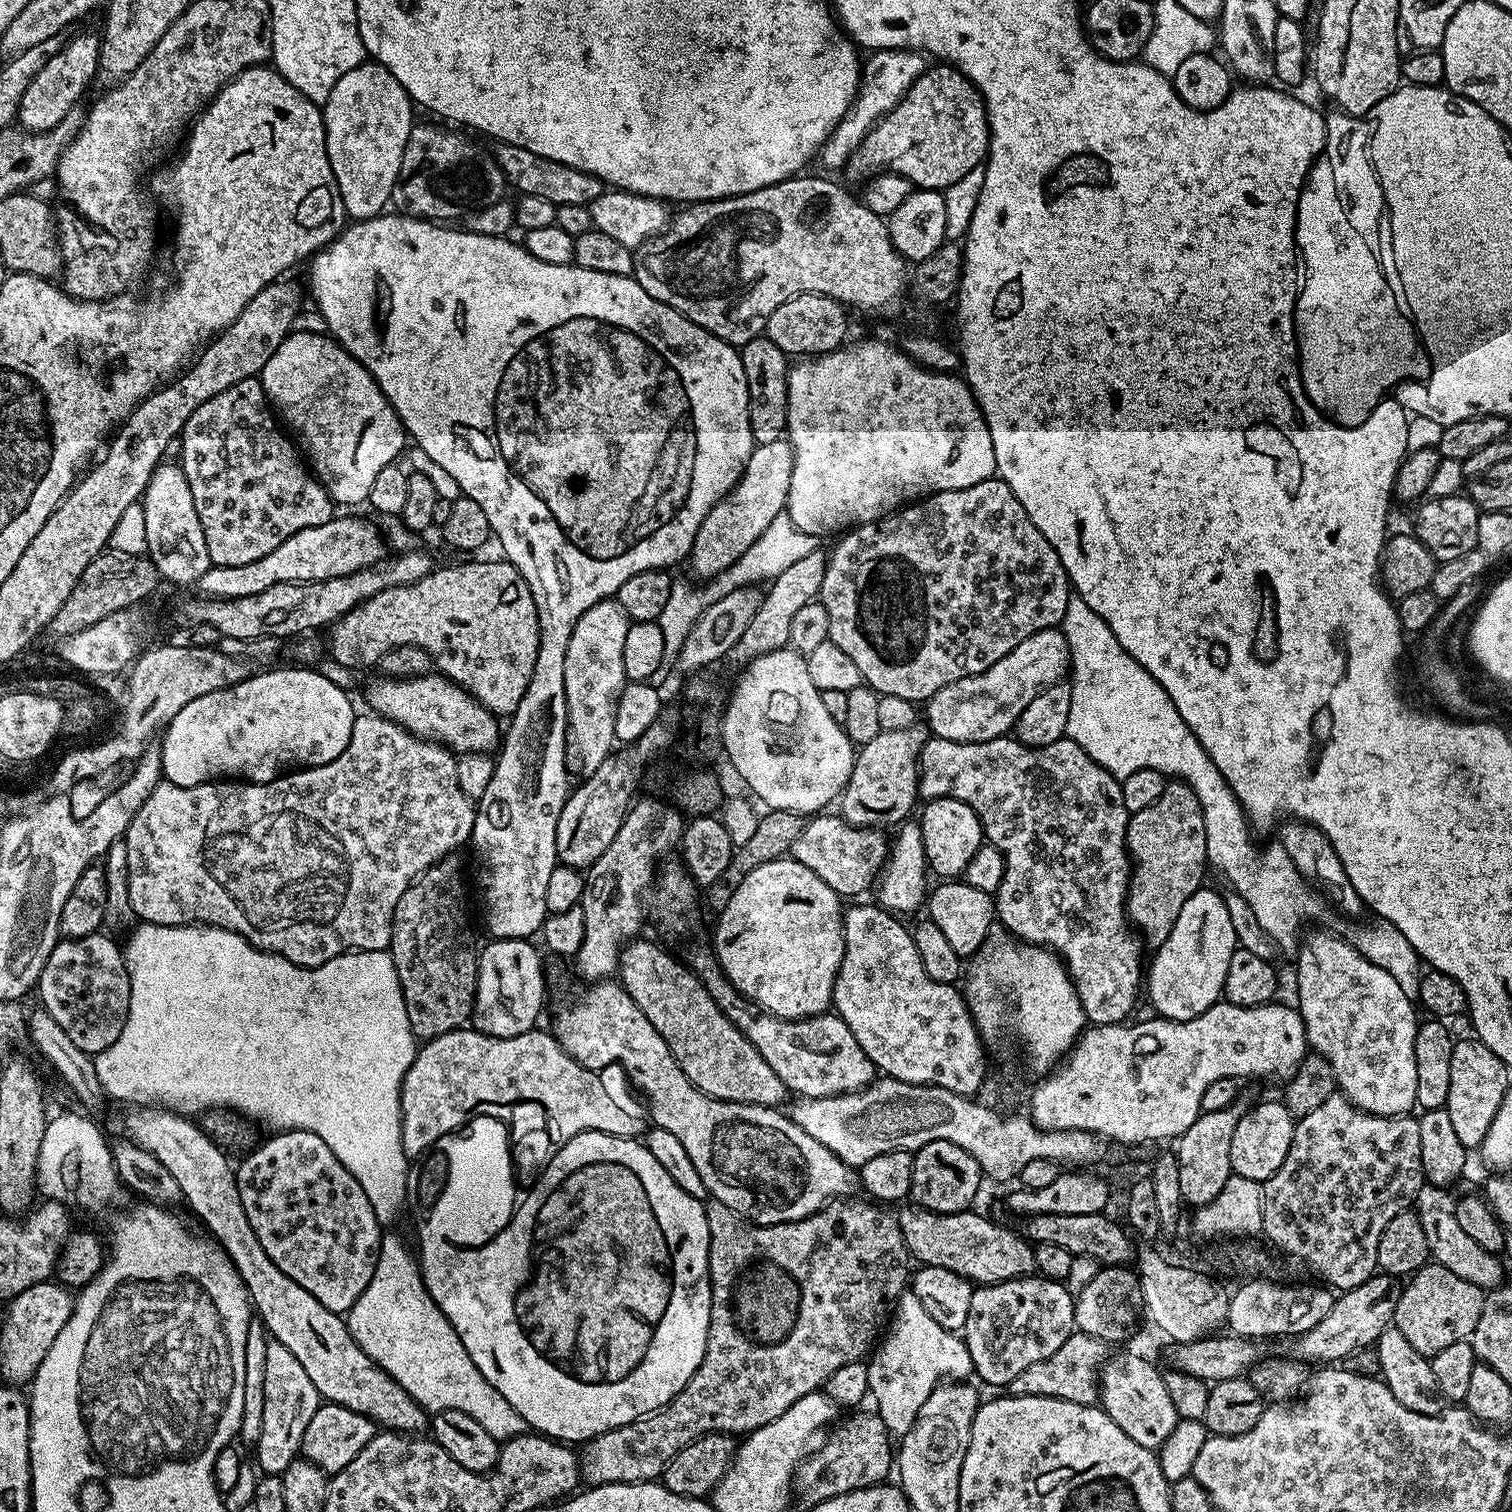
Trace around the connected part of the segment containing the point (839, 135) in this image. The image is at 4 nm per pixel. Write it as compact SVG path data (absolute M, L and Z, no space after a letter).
M882 48L873 51L869 56L872 57L863 61L860 88L852 99L852 107L840 119L838 126L818 153L818 160L828 168L843 169L866 138L868 131L898 104L906 90L910 90L912 83L926 70L925 57L919 52L902 48Z

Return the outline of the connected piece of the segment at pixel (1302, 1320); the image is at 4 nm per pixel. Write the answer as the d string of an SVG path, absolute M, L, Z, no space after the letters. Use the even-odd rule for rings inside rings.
M1256 1278L1245 1279L1248 1281L1229 1298L1226 1328L1233 1336L1301 1336L1306 1330L1314 1330L1314 1326L1330 1314L1334 1296L1327 1287L1311 1288L1308 1284L1279 1284L1276 1280L1252 1279Z

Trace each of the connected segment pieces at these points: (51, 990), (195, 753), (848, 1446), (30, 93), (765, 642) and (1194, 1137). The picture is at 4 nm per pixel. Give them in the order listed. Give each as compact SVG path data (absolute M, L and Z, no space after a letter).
M92 933L84 935L81 939L64 938L57 941L36 987L37 993L40 992L41 1007L44 1007L54 1018L54 1022L69 1035L74 1046L91 1056L108 1049L121 1036L122 1026L125 1025L129 1012L130 984L123 949L105 934Z
M296 667L300 668L276 668L273 672L257 671L249 676L247 680L238 682L232 688L223 688L217 692L202 694L202 698L194 698L194 702L182 706L182 710L178 710L178 714L173 720L168 721L162 732L162 736L164 734L164 744L161 743L159 745L159 750L160 770L163 779L169 784L177 784L187 788L198 786L199 784L211 784L219 781L221 778L231 778L236 782L247 782L250 784L267 784L289 770L317 768L323 764L334 762L334 758L338 758L338 754L342 754L342 750L346 750L346 746L350 742L352 727L358 715L357 709L352 709L352 700L350 698L352 696L347 691L334 686L334 683L330 682L328 677L324 677L323 674L318 672L315 667Z
M856 1410L845 1415L848 1417L845 1418L844 1424L837 1423L827 1433L828 1441L817 1452L809 1451L797 1466L794 1477L794 1496L805 1506L811 1506L859 1488L870 1488L874 1484L889 1479L888 1471L891 1468L893 1471L894 1468L893 1437L886 1430L878 1414L864 1411Z
M96 35L76 36L69 44L61 43L46 66L34 74L34 82L26 86L26 94L22 94L16 115L19 127L26 132L45 132L58 126L58 122L62 122L62 118L66 118L66 114L81 103L80 95L87 90L92 75L97 75L100 66L100 42L101 37Z
M816 549L778 574L767 585L754 618L751 619L738 642L734 643L733 648L728 652L727 663L747 666L754 658L762 654L770 654L788 644L792 619L798 615L798 610L802 610L802 606L806 606L819 597L822 578L825 577L827 557L823 549Z
M1236 1102L1231 1107L1203 1112L1174 1144L1174 1153L1178 1164L1181 1198L1185 1205L1199 1206L1208 1204L1226 1186L1226 1182L1234 1175L1230 1166L1230 1142L1234 1138L1234 1126L1244 1117L1245 1105Z

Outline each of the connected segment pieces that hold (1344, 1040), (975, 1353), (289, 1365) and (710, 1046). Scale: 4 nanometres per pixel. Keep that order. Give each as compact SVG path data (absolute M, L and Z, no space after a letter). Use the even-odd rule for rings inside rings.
M1312 932L1308 937L1306 936L1303 937L1298 948L1300 957L1296 960L1296 996L1300 999L1298 1011L1300 1017L1304 1019L1304 1029L1308 1035L1311 1051L1317 1052L1322 1058L1326 1058L1326 1062L1330 1062L1330 1066L1336 1075L1337 1089L1355 1108L1360 1108L1362 1111L1375 1116L1409 1115L1416 1108L1416 1095L1418 1094L1418 1066L1414 1066L1414 1038L1418 1027L1418 1019L1416 1020L1417 1005L1410 998L1406 998L1406 994L1402 994L1402 986L1398 986L1394 974L1382 970L1382 966L1374 966L1374 962L1370 962L1362 954L1358 954L1356 947L1343 935L1340 935L1340 937L1331 936L1328 932Z
M1033 1274L1031 1276L1019 1276L1013 1280L1006 1282L998 1282L997 1284L986 1284L977 1287L973 1291L970 1298L970 1314L966 1314L966 1322L962 1329L962 1339L964 1345L968 1347L968 1353L972 1359L972 1371L978 1377L981 1376L988 1384L1000 1384L1007 1386L1014 1378L1018 1378L1018 1374L1022 1374L1022 1370L1034 1366L1034 1362L1042 1362L1042 1358L1050 1358L1050 1354L1054 1354L1054 1350L1058 1350L1058 1346L1062 1346L1062 1342L1066 1342L1066 1338L1070 1338L1076 1328L1076 1302L1073 1293L1068 1291L1068 1287L1064 1282L1059 1280L1050 1280L1047 1276Z
M269 1342L266 1346L265 1366L265 1402L263 1403L261 1437L254 1447L254 1454L260 1469L265 1475L281 1475L286 1466L297 1457L302 1442L302 1434L306 1434L306 1426L310 1426L310 1418L319 1410L322 1397L310 1382L306 1370L286 1346Z
M633 938L620 949L618 980L624 985L630 998L634 998L638 1010L646 1014L650 1026L654 1026L654 1030L662 1034L662 1038L670 1046L670 1054L674 1054L686 1078L690 1078L694 1087L715 1100L761 1104L767 1108L783 1105L783 1100L787 1101L790 1093L782 1078L778 1078L778 1074L774 1074L774 1070L766 1066L766 1058L762 1058L762 1054L758 1054L758 1050L754 1050L747 1038L728 1021L712 995L704 989L699 975L687 963L679 964L670 953L663 952L658 945L644 939Z

